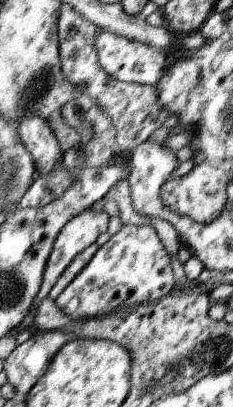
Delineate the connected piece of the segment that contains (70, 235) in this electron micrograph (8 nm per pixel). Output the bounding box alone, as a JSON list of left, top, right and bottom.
[40,210,109,298]

